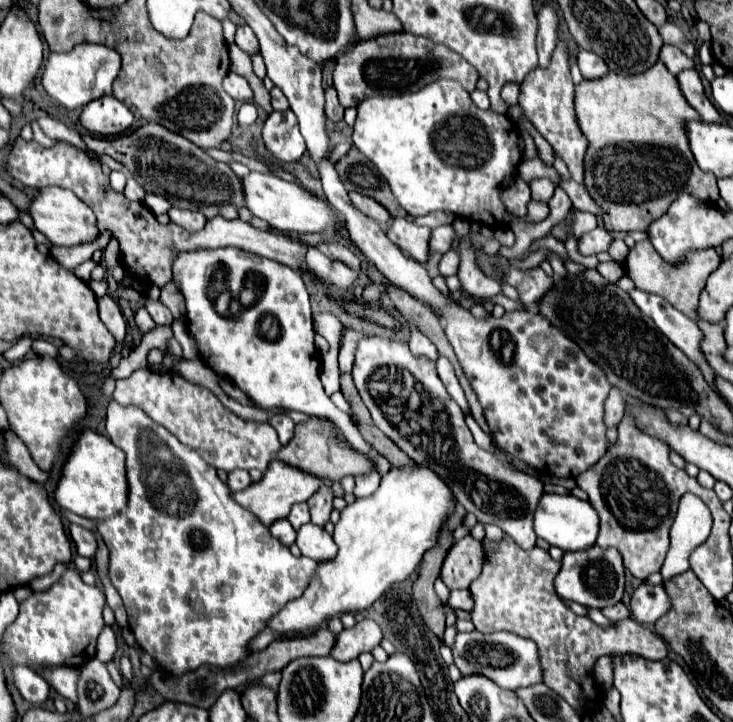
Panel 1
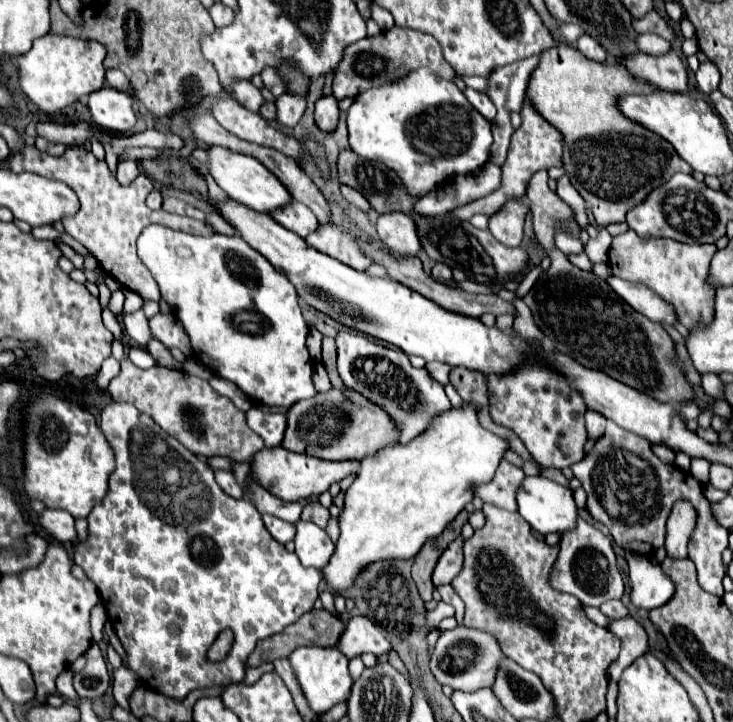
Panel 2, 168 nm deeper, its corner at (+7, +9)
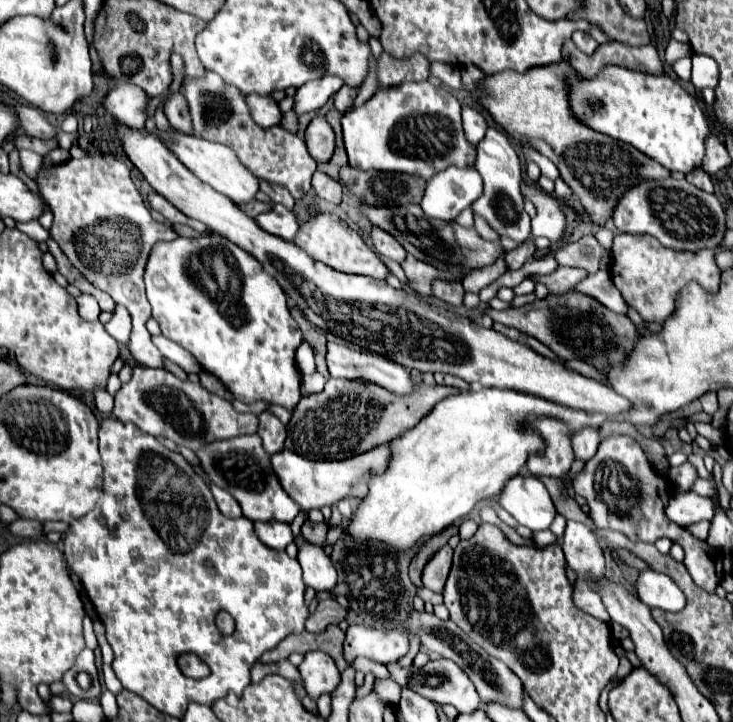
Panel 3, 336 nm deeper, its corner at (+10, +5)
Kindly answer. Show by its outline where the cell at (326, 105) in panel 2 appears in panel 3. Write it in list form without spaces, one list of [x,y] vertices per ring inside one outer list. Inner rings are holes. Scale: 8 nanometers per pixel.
[[[313,117],[305,131],[305,143],[309,149],[309,155],[317,163],[327,163],[335,149],[335,133],[325,117]]]

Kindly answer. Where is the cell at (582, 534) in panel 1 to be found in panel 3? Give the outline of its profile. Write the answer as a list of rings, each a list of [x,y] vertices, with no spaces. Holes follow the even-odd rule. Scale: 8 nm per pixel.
[[[515,475],[505,481],[499,505],[513,515],[519,525],[529,527],[531,531],[549,529],[557,515],[549,491],[533,475]]]

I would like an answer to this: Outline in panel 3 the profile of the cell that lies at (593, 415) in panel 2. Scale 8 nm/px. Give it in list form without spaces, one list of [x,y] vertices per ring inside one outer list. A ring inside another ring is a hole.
[[[591,429],[581,431],[581,435],[575,435],[571,439],[575,459],[581,459],[581,461],[589,461],[595,455],[597,445],[599,445],[599,431],[591,431]]]

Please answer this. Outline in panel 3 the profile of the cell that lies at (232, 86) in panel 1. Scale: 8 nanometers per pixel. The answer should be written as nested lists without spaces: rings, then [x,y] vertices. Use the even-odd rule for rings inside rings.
[[[249,95],[247,97],[247,103],[249,103],[249,111],[253,115],[253,119],[263,127],[263,129],[269,129],[269,127],[275,127],[281,123],[281,109],[279,109],[279,103],[273,99],[273,97],[263,97],[263,95]]]

